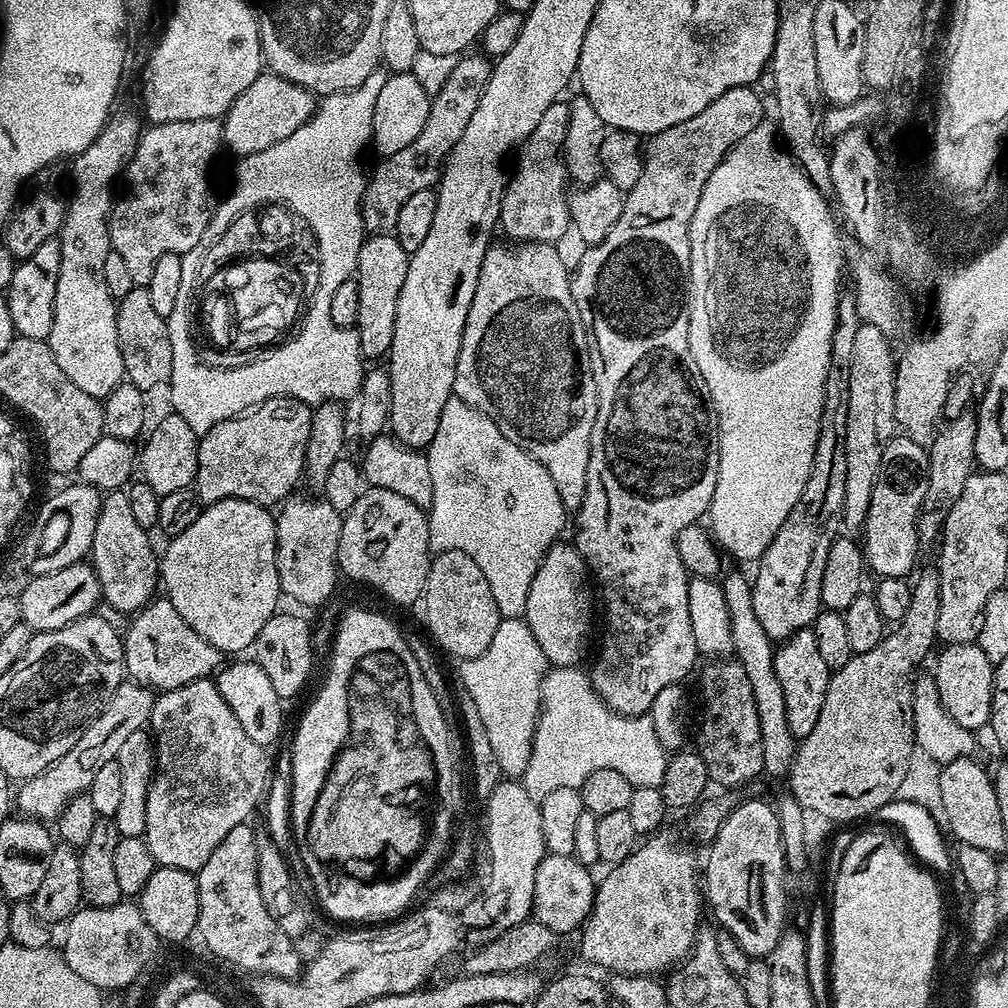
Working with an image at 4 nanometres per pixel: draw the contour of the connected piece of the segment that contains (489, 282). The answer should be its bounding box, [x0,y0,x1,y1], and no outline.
[452,242,598,510]

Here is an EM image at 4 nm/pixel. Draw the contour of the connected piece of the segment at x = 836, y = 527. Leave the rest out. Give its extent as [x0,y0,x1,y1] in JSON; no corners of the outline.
[751,294,861,642]

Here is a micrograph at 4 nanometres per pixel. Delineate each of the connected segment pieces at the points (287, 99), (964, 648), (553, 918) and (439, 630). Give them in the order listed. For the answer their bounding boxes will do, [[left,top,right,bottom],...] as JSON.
[[223,74,313,157],[936,642,994,730],[532,853,596,936],[423,550,502,661]]

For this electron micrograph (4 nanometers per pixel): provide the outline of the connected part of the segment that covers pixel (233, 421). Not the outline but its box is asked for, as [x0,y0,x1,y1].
[194,396,313,506]

